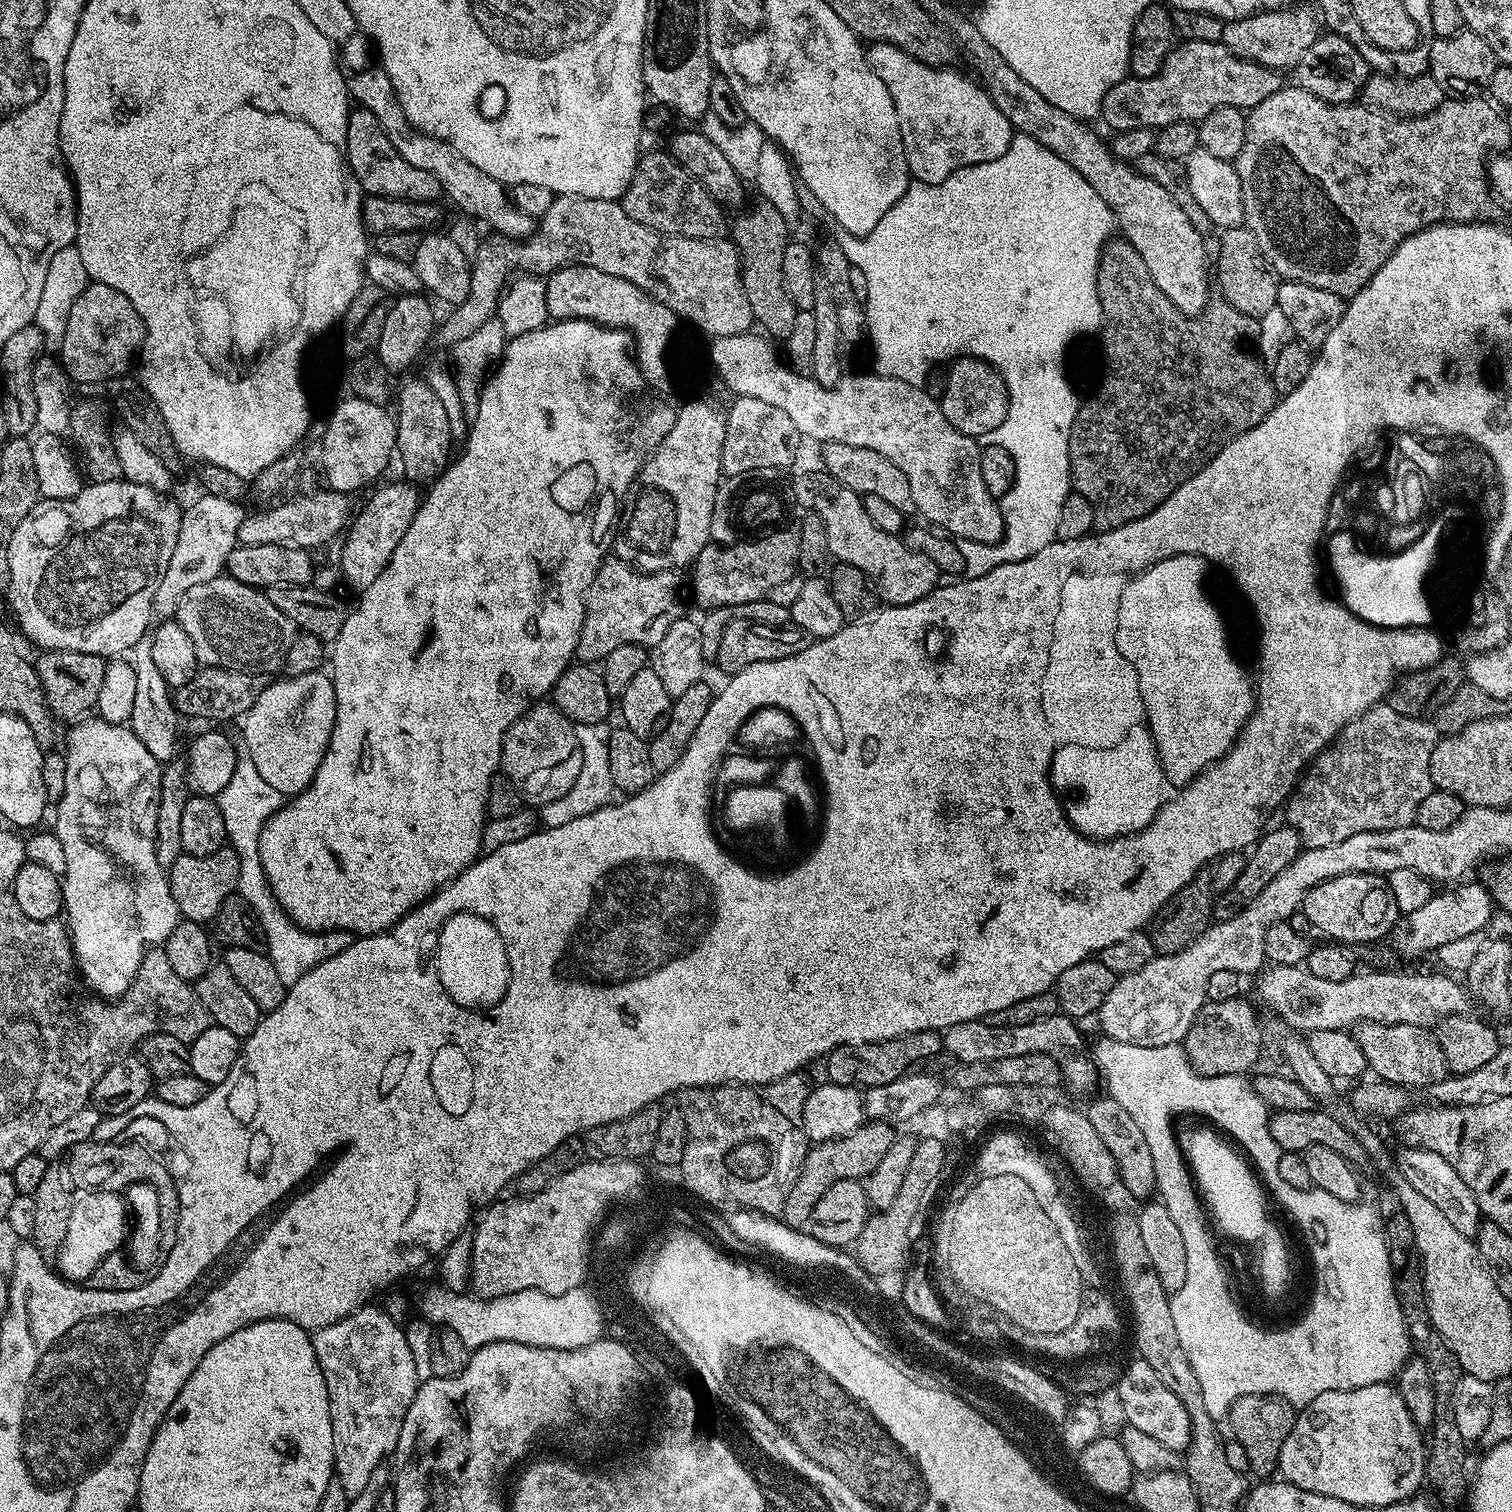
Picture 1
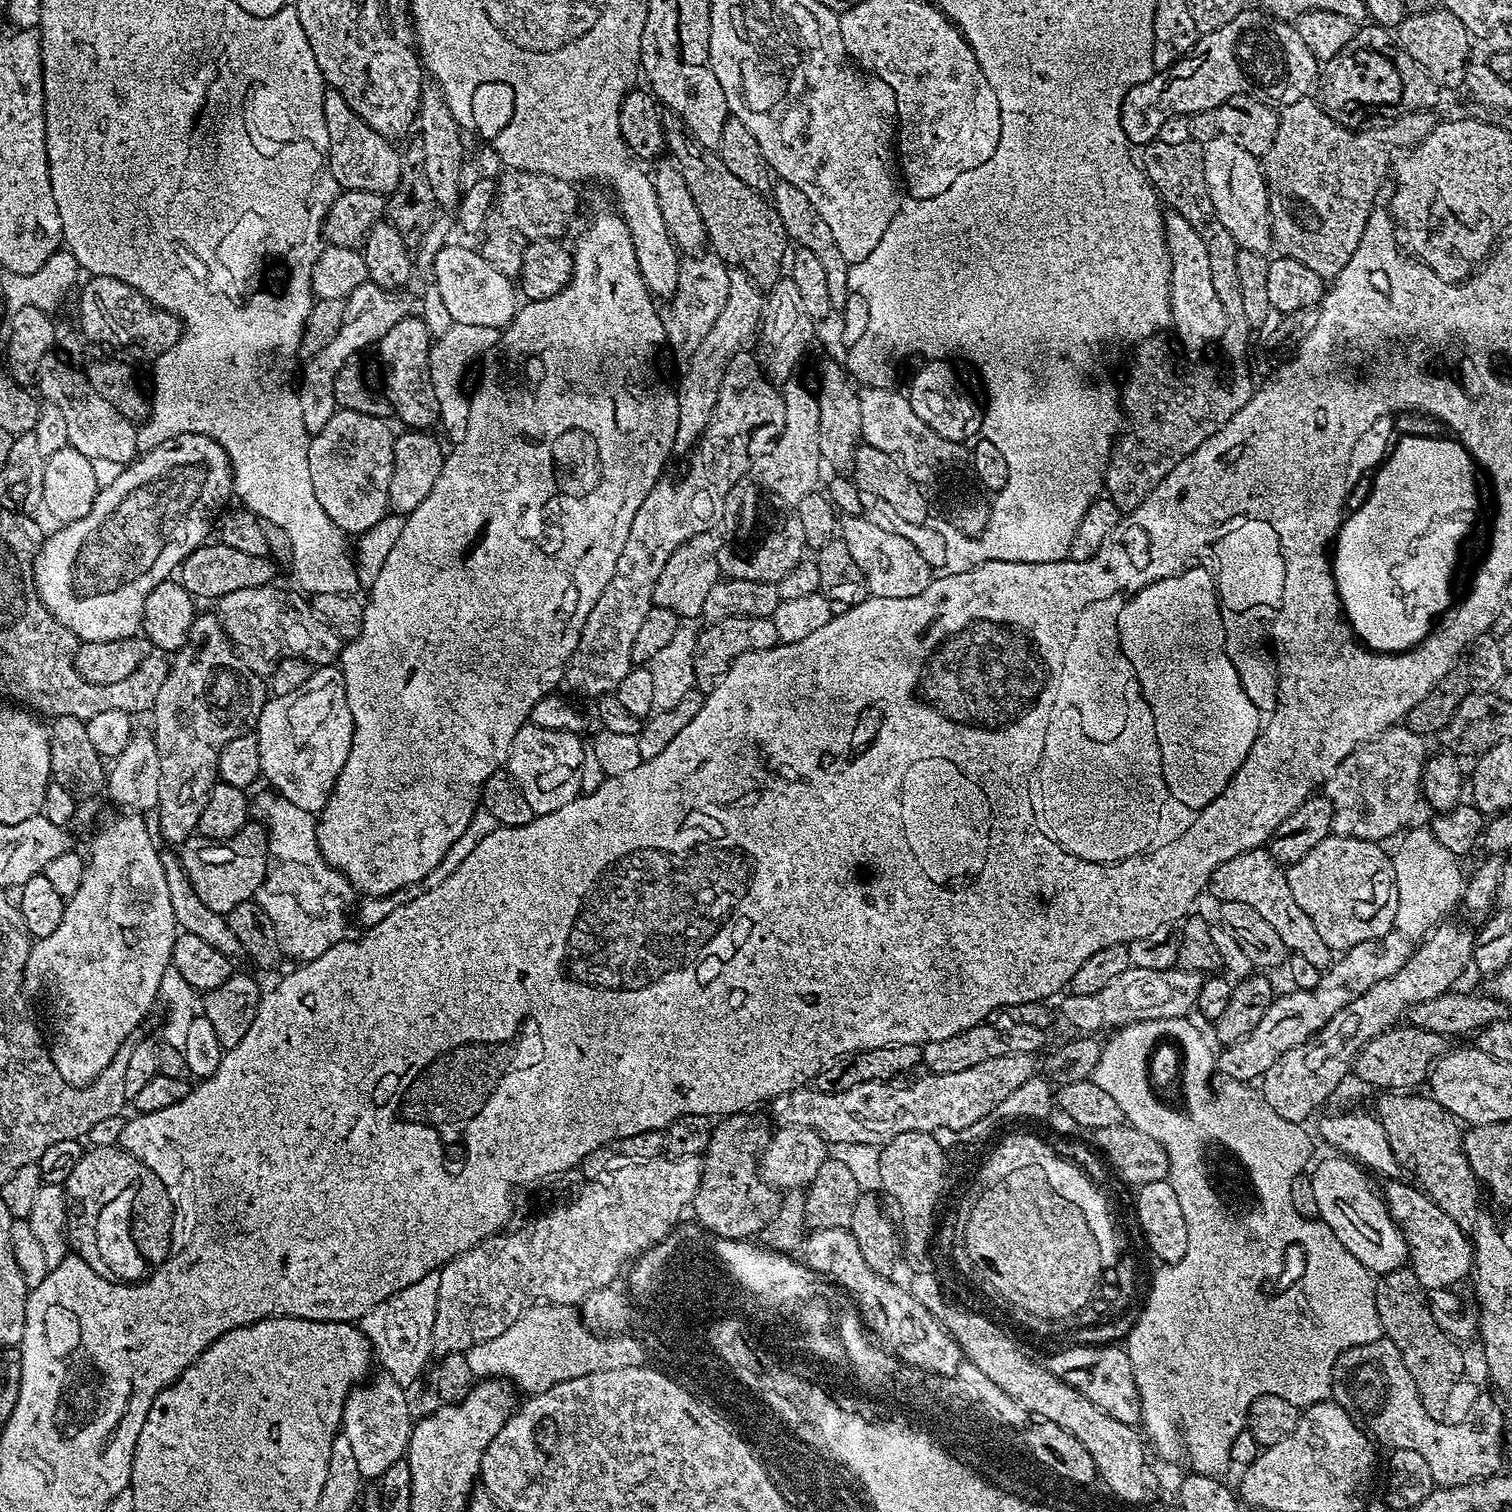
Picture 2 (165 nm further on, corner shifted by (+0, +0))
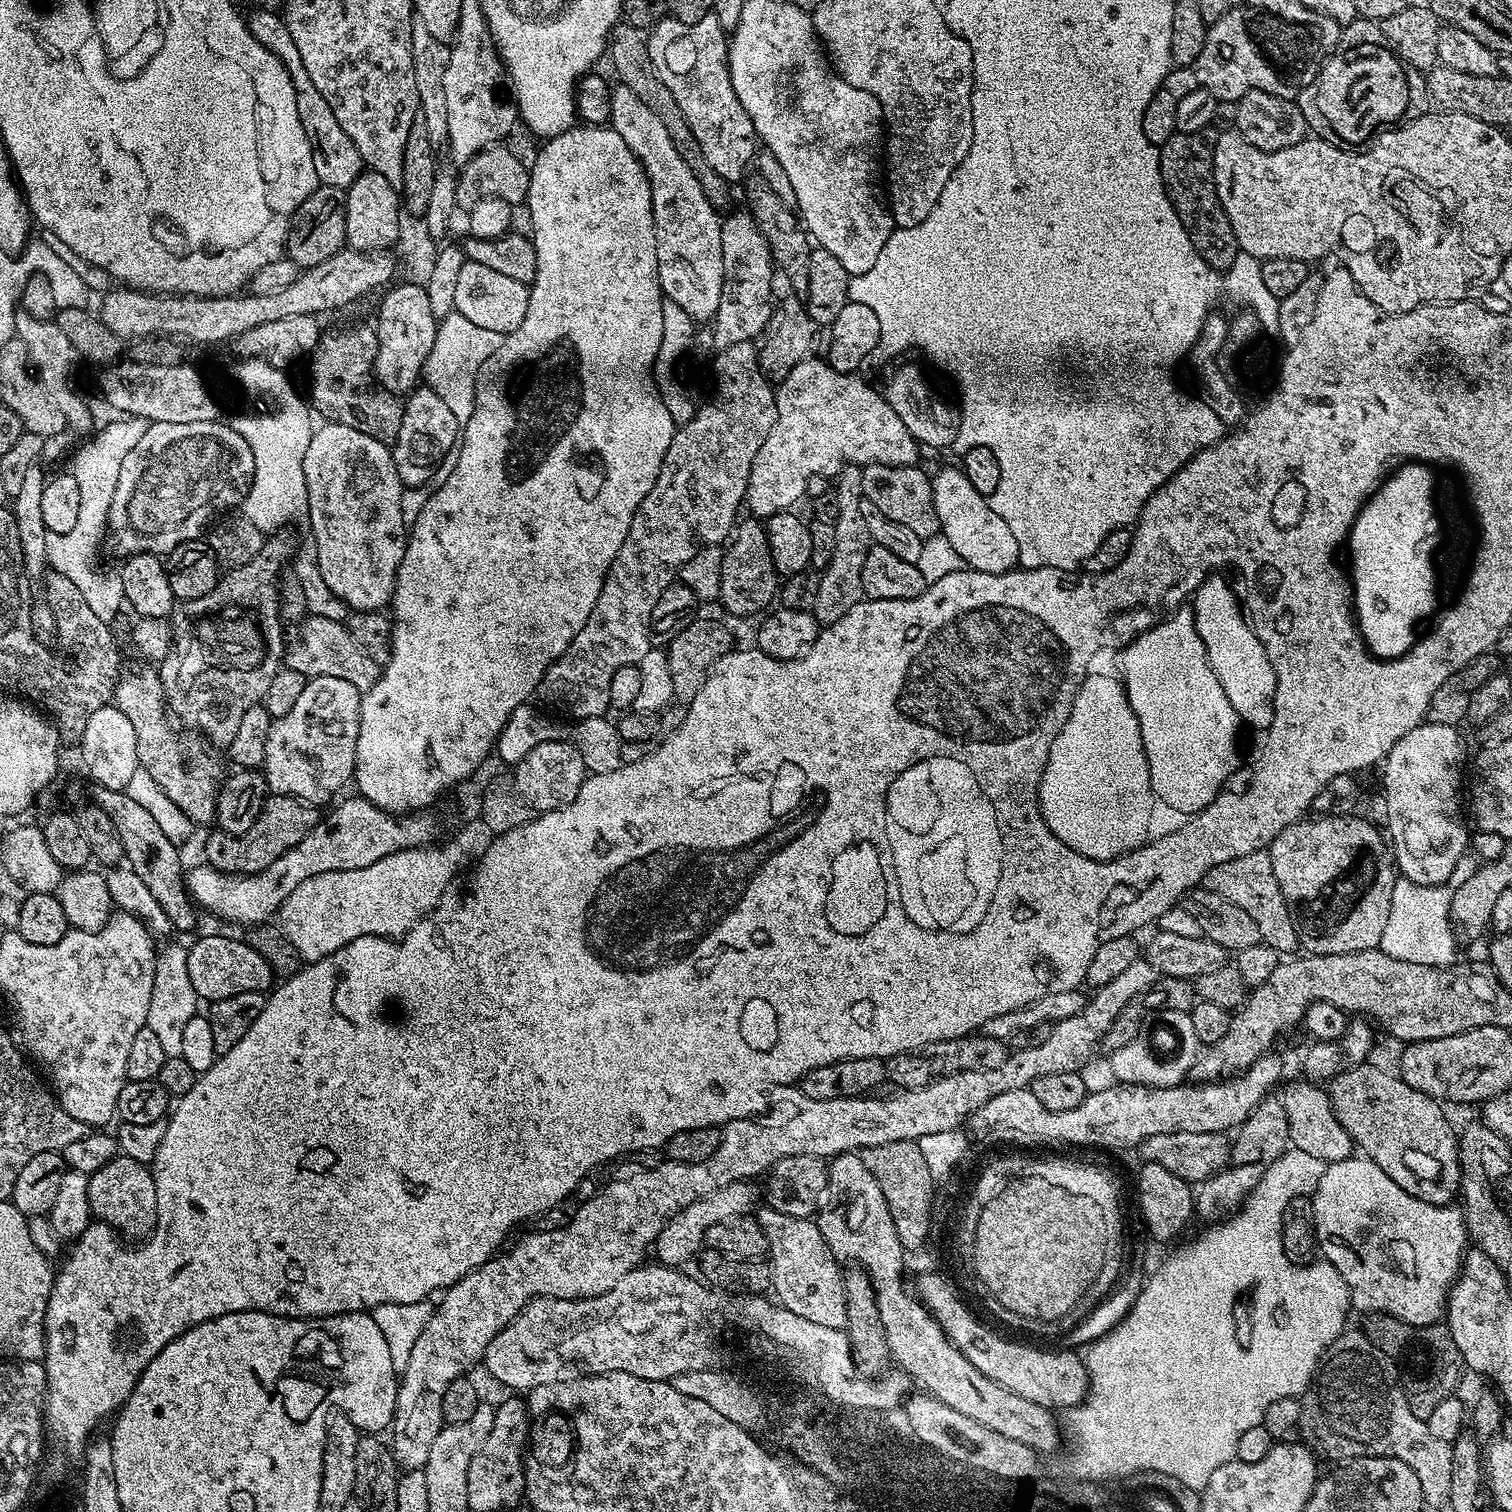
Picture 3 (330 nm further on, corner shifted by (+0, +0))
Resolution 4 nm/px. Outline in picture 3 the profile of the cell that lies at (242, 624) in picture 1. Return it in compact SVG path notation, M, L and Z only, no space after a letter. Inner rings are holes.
M308 614L295 625L296 637L287 641L284 649L283 667L298 670L298 674L309 678L325 676L326 678L346 678L359 690L366 693L378 682L382 668L377 660L349 634L341 621L322 618Z

